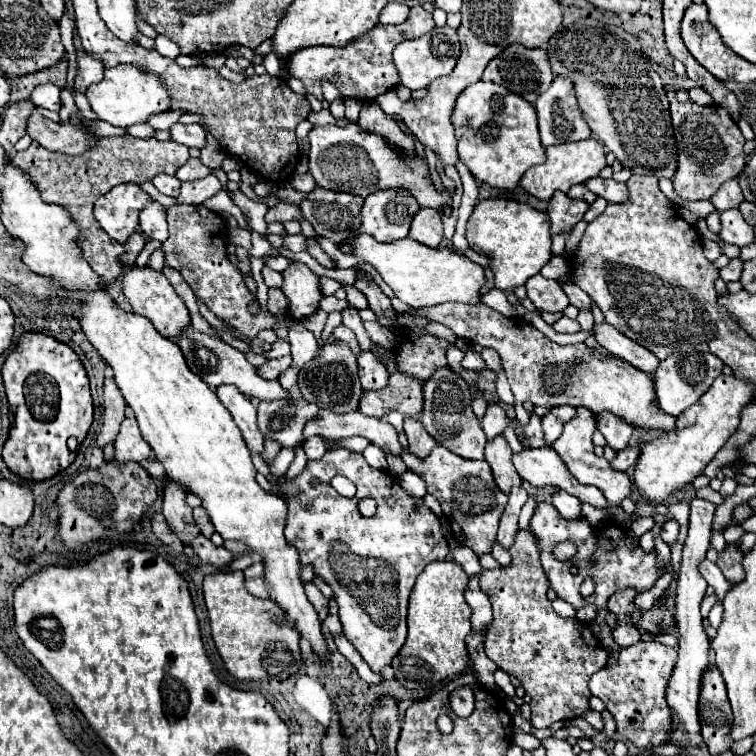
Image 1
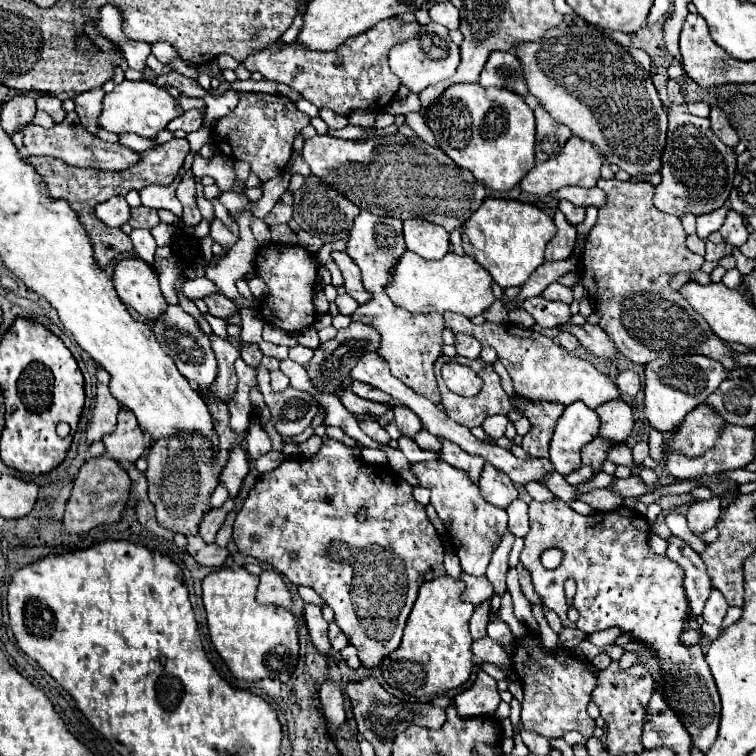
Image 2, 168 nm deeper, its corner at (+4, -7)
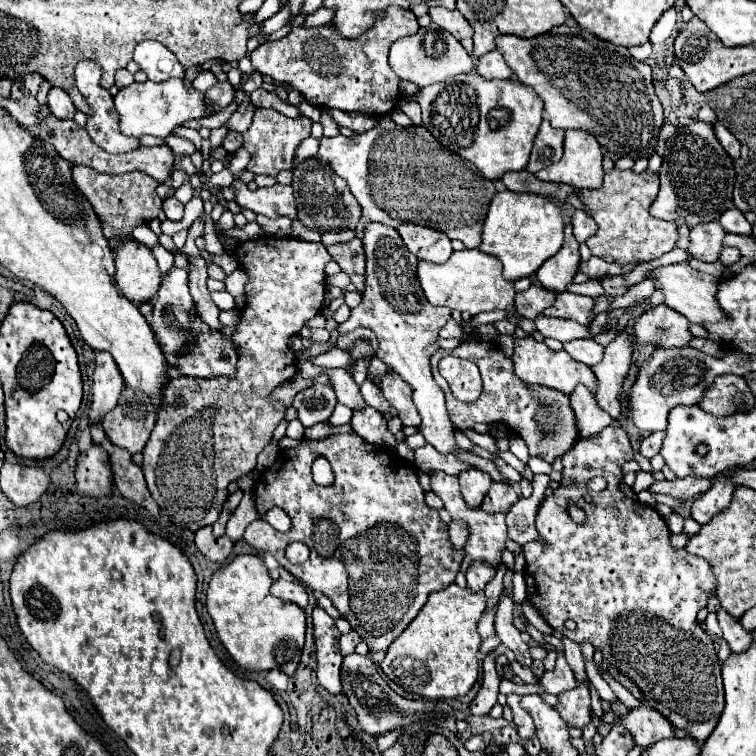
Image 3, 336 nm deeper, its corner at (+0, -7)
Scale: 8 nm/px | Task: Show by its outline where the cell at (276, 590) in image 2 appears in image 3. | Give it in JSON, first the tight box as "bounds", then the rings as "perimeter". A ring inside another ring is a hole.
{"bounds":[271,578,309,608],"perimeter":[[[279,578],[279,580],[273,582],[271,594],[275,598],[281,598],[281,600],[287,600],[287,602],[297,604],[299,608],[305,608],[307,606],[307,600],[309,600],[307,590],[303,588],[301,582],[291,582],[291,580],[283,580],[283,578]]]}

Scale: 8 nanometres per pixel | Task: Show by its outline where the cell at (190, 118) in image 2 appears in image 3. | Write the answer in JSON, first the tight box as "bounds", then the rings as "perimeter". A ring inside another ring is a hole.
{"bounds":[205,82,233,112],"perimeter":[[[229,82],[215,84],[213,88],[207,90],[205,102],[207,102],[209,110],[213,110],[213,112],[219,112],[219,110],[227,108],[233,102],[233,86]]]}

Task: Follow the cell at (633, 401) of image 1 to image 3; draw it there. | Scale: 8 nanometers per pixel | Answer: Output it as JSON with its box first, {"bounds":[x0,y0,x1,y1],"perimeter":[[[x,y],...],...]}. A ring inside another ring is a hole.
{"bounds":[511,336,597,396],"perimeter":[[[525,336],[525,338],[517,338],[515,340],[515,352],[511,356],[513,360],[513,368],[515,374],[525,382],[525,384],[539,384],[539,386],[547,386],[547,388],[555,388],[567,396],[573,394],[573,390],[583,384],[587,386],[591,392],[597,390],[597,376],[593,374],[593,370],[581,362],[575,362],[565,350],[551,350],[547,348],[543,342],[537,342],[533,336]]]}

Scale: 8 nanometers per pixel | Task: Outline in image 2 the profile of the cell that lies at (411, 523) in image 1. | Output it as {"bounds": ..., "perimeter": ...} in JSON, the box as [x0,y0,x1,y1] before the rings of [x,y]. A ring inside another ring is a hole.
{"bounds":[233,440,445,668],"perimeter":[[[327,440],[321,450],[313,456],[313,458],[305,458],[305,456],[297,456],[297,458],[287,458],[283,460],[275,470],[267,472],[267,474],[261,474],[257,484],[253,486],[253,490],[249,492],[241,512],[237,514],[235,518],[235,528],[233,528],[233,540],[239,548],[239,552],[247,554],[247,556],[253,556],[265,564],[269,564],[271,568],[279,570],[283,576],[287,576],[287,580],[291,580],[295,586],[311,586],[323,600],[325,604],[333,610],[335,614],[335,624],[347,634],[349,642],[359,650],[359,660],[363,666],[367,668],[373,668],[377,666],[387,654],[391,654],[393,650],[399,648],[401,644],[401,634],[403,634],[403,628],[405,628],[405,622],[407,622],[407,616],[417,600],[417,594],[419,594],[419,586],[429,582],[429,580],[435,580],[439,576],[445,574],[445,568],[443,568],[443,544],[433,528],[433,524],[429,522],[427,518],[427,512],[425,512],[425,506],[417,504],[413,500],[413,486],[407,484],[399,474],[395,474],[389,466],[373,466],[373,464],[367,464],[361,456],[355,456],[345,444],[337,442],[337,440]],[[359,510],[365,510],[365,520],[359,522],[357,520],[357,512]],[[291,552],[297,552],[297,560],[291,560]]]}

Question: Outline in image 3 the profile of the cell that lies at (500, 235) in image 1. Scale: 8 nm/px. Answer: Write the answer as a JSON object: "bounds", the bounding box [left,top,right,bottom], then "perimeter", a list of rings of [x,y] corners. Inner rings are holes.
{"bounds":[479,192,563,280],"perimeter":[[[497,192],[491,200],[487,218],[483,222],[483,234],[479,250],[493,254],[503,262],[503,278],[519,280],[535,274],[539,266],[557,254],[563,244],[563,220],[559,206],[549,198],[537,194],[517,194],[517,192]]]}

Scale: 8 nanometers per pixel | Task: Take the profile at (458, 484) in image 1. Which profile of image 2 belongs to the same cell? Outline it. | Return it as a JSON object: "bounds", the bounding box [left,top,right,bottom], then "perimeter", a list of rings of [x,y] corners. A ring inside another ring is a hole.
{"bounds":[411,460,507,576],"perimeter":[[[443,460],[417,462],[411,468],[413,468],[419,484],[431,490],[431,504],[453,538],[453,546],[461,560],[463,572],[467,572],[471,576],[485,574],[493,548],[497,548],[497,542],[501,542],[501,536],[507,530],[507,512],[485,502],[481,498],[479,488],[475,484],[471,484],[469,478],[461,470],[451,468]]]}

